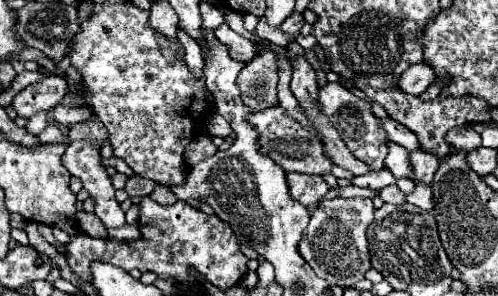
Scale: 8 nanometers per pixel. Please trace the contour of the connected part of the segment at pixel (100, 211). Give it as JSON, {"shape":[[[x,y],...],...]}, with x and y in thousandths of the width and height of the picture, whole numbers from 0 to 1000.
{"shape":[[[175,473],[143,480],[127,527],[127,561],[167,608],[167,635],[191,682],[191,723],[211,757],[211,770],[239,770],[251,757],[251,716],[231,676],[231,642],[223,628],[219,588],[203,554],[199,493]]]}

